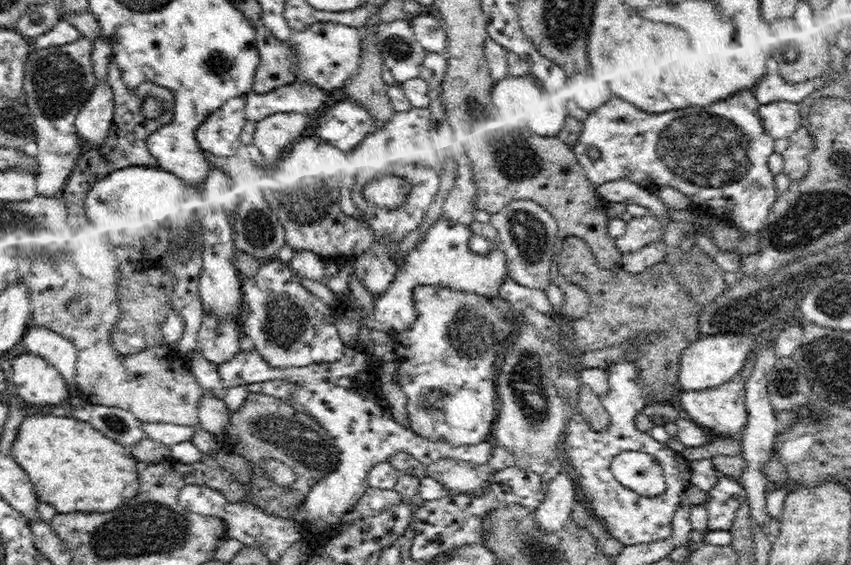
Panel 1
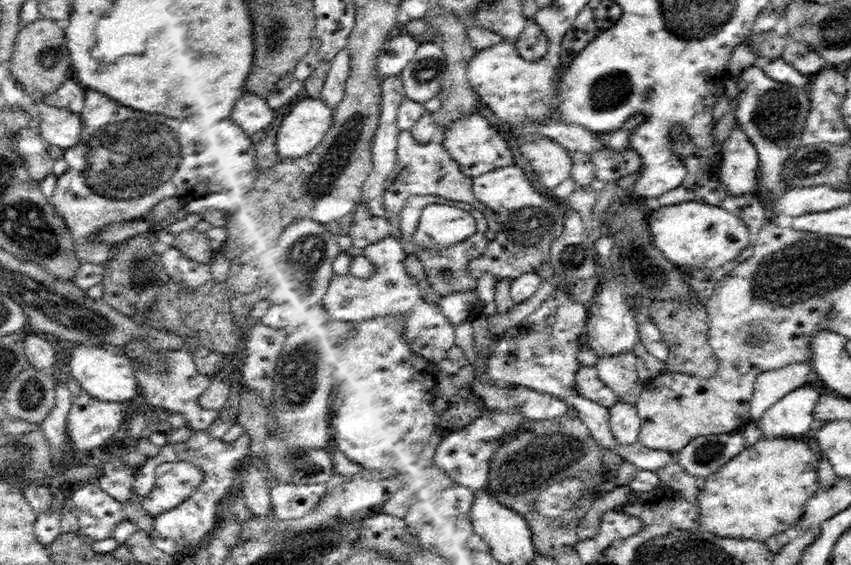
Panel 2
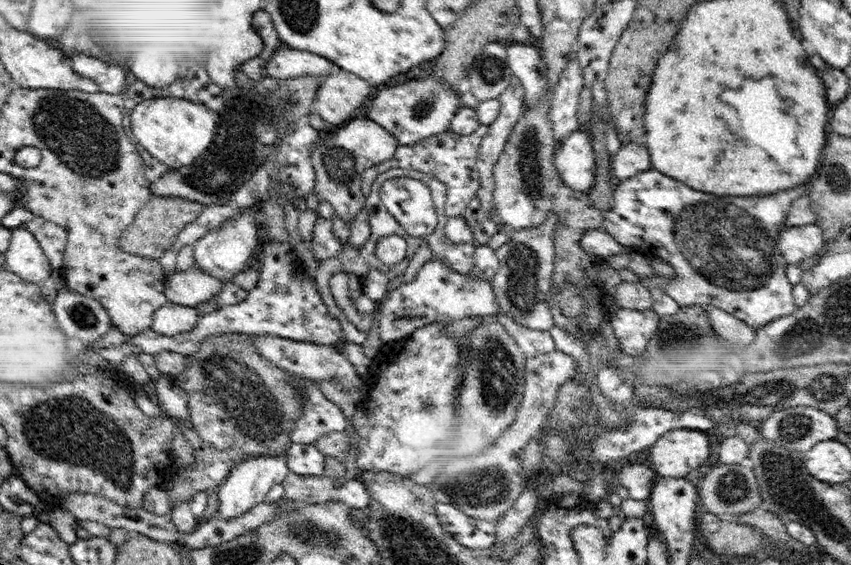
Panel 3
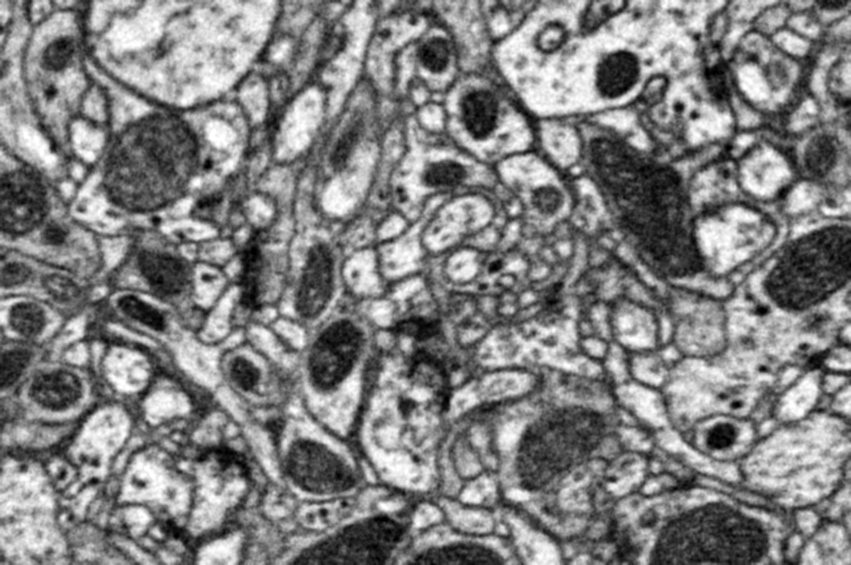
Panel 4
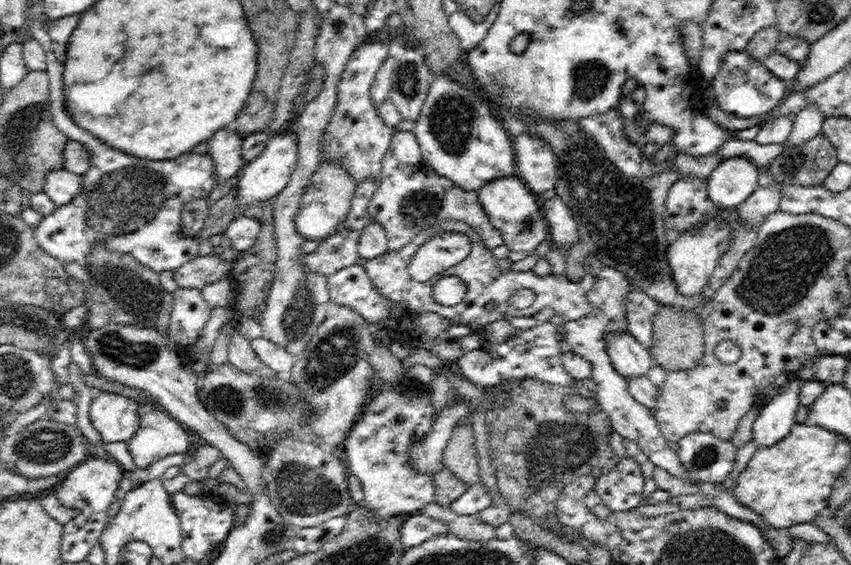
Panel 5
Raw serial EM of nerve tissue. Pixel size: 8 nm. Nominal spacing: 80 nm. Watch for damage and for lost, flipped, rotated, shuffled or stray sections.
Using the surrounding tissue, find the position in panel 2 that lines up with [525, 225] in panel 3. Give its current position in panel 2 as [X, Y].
[313, 218]

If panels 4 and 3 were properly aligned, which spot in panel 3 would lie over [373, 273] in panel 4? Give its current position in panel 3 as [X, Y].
[468, 270]

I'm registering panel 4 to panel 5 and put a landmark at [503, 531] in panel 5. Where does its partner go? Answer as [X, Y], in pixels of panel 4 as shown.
[499, 524]

